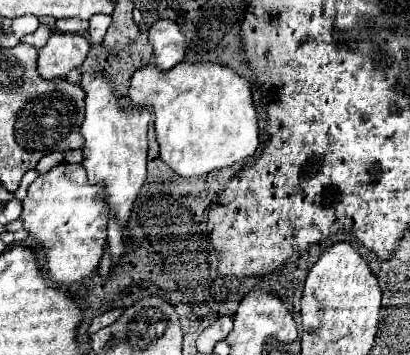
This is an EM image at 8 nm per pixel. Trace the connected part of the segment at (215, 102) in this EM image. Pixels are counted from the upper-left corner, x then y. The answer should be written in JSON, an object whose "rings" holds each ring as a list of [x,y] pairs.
{"rings":[[[181,62],[163,72],[149,64],[133,74],[129,98],[133,104],[153,108],[161,160],[183,178],[229,168],[253,156],[259,146],[251,84],[227,66]]]}

